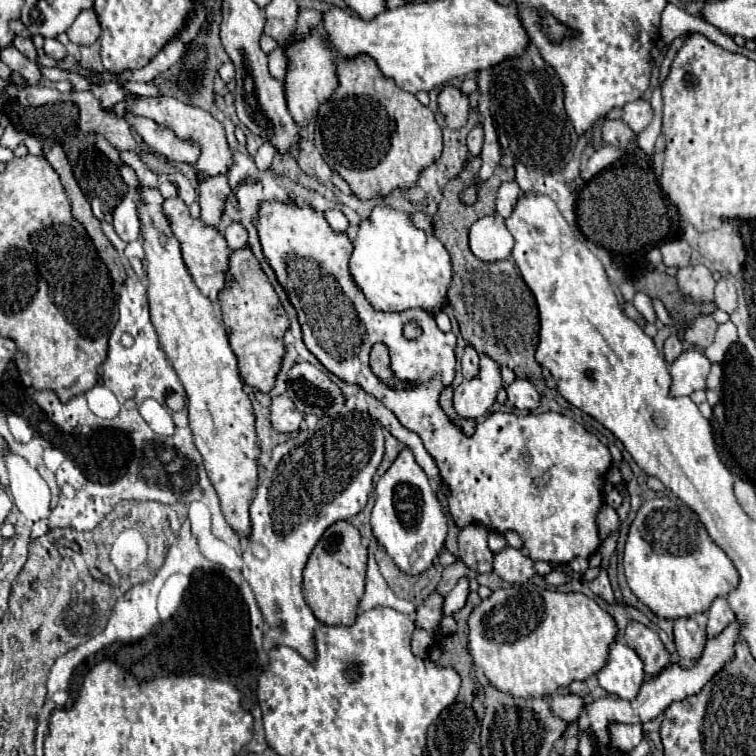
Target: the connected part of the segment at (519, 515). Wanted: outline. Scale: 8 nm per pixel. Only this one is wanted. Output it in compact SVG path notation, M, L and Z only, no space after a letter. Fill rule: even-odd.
M269 200L261 202L257 208L257 216L253 220L259 242L263 248L263 256L273 268L277 282L285 288L289 302L297 312L297 320L303 332L303 342L307 350L339 380L347 384L359 384L367 394L375 396L383 402L397 420L411 432L419 434L427 452L435 460L441 484L449 486L449 498L455 502L449 504L449 514L453 516L457 528L465 528L469 524L483 524L493 532L513 530L521 536L525 548L529 550L529 558L533 562L545 560L551 564L567 564L573 558L589 558L599 548L599 534L595 524L595 514L603 504L601 490L605 482L605 474L611 466L611 452L603 446L597 436L589 434L575 420L557 414L525 414L517 416L511 412L493 412L483 422L475 426L475 434L467 436L453 424L447 414L439 406L439 392L453 382L455 376L455 334L441 332L435 324L435 318L421 310L409 308L403 312L381 312L371 306L359 286L353 282L349 270L349 258L353 254L353 242L347 232L335 232L325 216L317 212L311 204L295 204L295 202L279 202ZM419 320L423 334L417 340L407 340L403 336L403 324ZM383 342L389 348L391 370L397 378L419 382L417 388L409 390L391 390L383 386L383 382L369 368L369 352L373 344Z

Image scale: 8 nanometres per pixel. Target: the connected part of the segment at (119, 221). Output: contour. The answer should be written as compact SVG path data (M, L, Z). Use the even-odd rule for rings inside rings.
M133 194L123 196L123 200L115 206L113 210L113 226L115 232L119 234L121 240L131 242L139 238L139 218L137 218L137 208L135 208L135 198Z

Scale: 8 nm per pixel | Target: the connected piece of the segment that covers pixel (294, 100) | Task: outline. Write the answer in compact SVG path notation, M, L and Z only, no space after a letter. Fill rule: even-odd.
M313 30L309 38L305 40L295 40L285 48L287 58L289 58L289 68L287 68L287 78L285 78L285 96L287 96L287 106L291 116L295 118L297 124L307 124L309 118L317 112L321 102L333 94L337 88L337 74L335 66L331 60L331 52L327 44L319 38L319 34Z

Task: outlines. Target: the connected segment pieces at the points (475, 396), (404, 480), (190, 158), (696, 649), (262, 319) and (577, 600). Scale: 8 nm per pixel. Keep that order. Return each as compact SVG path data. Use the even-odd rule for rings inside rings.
M483 354L479 362L479 374L469 382L461 382L455 388L453 406L459 416L477 420L493 406L495 396L501 388L503 388L503 380L501 380L499 364Z
M401 450L387 472L375 484L375 506L371 512L371 528L379 544L387 550L393 562L407 574L421 574L441 552L447 536L447 520L437 500L437 494L415 462L411 450Z
M125 112L123 118L139 132L139 136L149 146L153 146L163 156L177 160L177 162L187 162L187 164L197 162L197 158L201 154L201 146L195 140L183 140L183 138L175 136L173 130L169 130L167 126L159 126L149 118L139 118L129 112Z
M705 614L675 620L675 626L673 626L673 636L677 646L675 656L681 668L691 668L701 658L701 652L707 642L705 624L707 624Z
M241 248L231 254L225 276L227 284L219 292L219 308L231 346L239 358L239 376L243 384L251 386L253 390L269 392L281 366L283 358L281 338L289 328L289 318L285 316L273 286L267 282L267 276L259 270L257 260L253 258L249 248Z
M515 584L509 588L495 590L485 598L469 616L469 652L473 662L483 670L487 680L503 694L515 698L535 698L555 694L557 688L569 686L575 680L601 670L605 664L609 644L615 640L615 620L601 610L601 606L585 594L563 594L547 590L539 584Z

